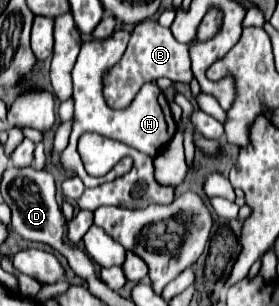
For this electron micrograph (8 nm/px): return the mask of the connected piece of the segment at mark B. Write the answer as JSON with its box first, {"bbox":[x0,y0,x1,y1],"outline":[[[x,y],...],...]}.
{"bbox":[103,18,193,110],"outline":[[[149,18],[133,28],[131,40],[129,40],[129,46],[127,46],[123,58],[105,72],[105,78],[103,78],[105,102],[117,110],[127,108],[145,82],[153,82],[161,76],[165,76],[173,82],[191,82],[193,74],[189,68],[189,50],[185,48],[185,44],[181,44],[173,38],[169,28],[163,28],[163,26],[159,26],[157,20]]]}

